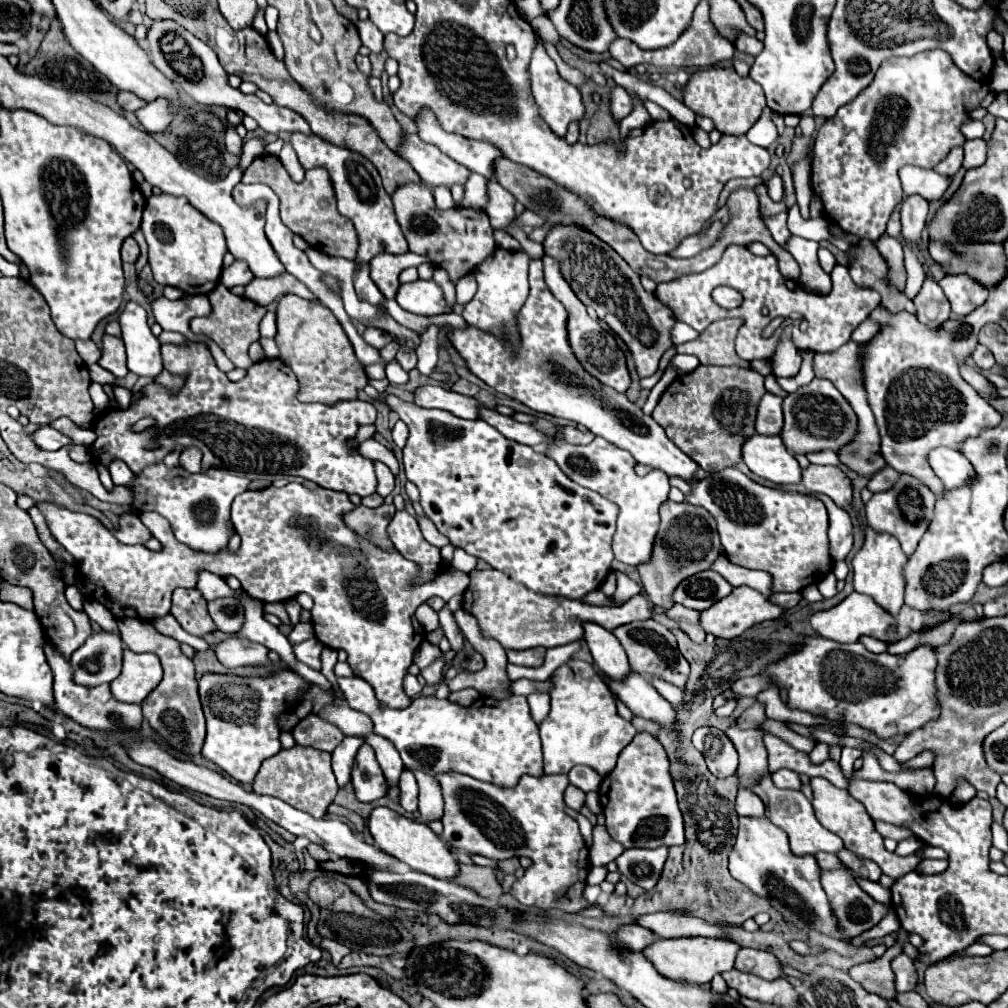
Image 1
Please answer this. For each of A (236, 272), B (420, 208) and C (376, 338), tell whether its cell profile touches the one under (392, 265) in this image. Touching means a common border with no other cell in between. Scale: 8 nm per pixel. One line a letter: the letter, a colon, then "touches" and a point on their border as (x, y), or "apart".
A: apart
B: touches (419, 254)
C: apart

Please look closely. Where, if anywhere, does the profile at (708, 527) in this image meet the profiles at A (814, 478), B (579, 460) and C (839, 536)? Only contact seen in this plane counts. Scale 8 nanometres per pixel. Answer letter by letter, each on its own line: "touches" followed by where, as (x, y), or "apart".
A: apart
B: touches (655, 534)
C: apart

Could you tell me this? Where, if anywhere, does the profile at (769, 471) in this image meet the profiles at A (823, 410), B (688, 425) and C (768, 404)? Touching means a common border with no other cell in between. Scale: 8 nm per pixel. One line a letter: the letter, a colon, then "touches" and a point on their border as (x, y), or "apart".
A: touches (786, 447)
B: touches (743, 445)
C: touches (767, 435)

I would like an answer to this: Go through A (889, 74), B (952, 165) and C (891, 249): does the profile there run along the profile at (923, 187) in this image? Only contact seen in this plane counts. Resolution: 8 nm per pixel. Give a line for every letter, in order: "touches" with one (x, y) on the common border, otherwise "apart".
A: touches (911, 165)
B: touches (940, 173)
C: apart

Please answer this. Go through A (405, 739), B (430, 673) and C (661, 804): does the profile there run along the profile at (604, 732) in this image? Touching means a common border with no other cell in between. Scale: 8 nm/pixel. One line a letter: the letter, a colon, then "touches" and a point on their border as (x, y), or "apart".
A: touches (541, 748)
B: apart
C: touches (619, 754)

